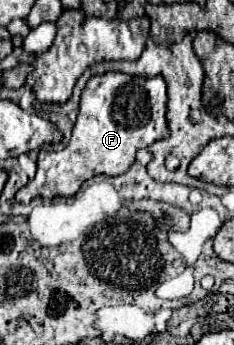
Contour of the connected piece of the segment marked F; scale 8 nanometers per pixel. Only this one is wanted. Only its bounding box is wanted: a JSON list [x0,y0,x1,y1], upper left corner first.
[17,72,169,204]

